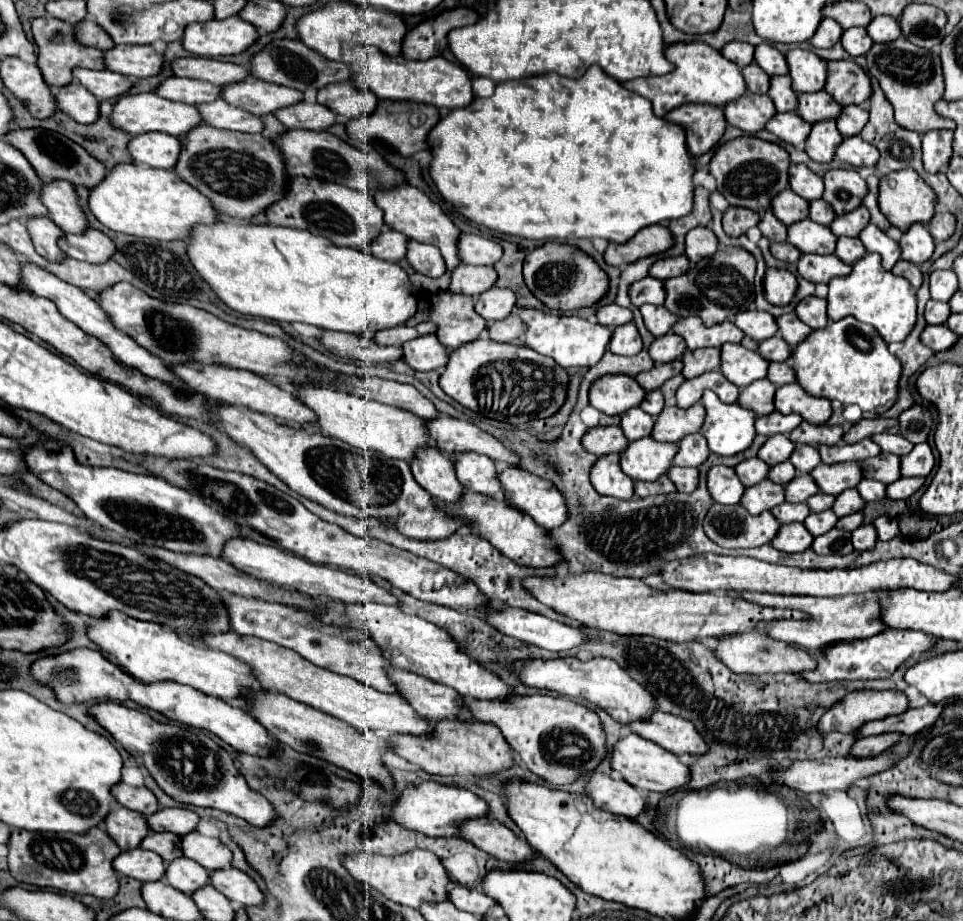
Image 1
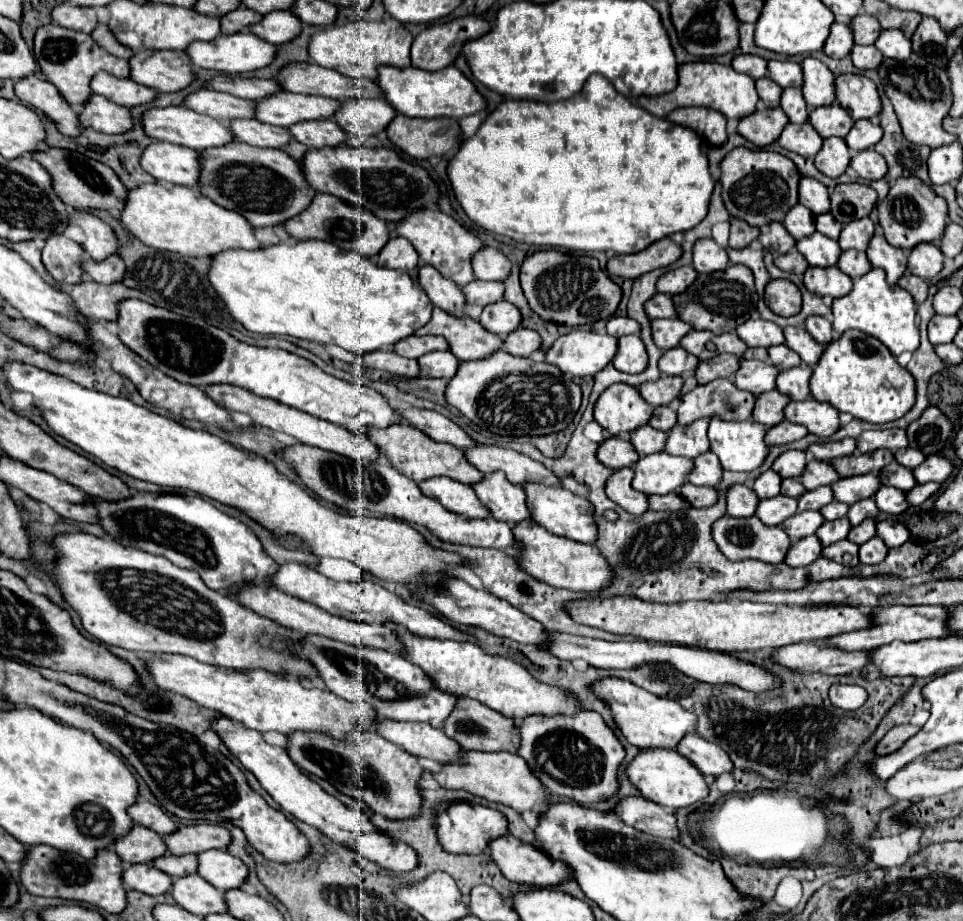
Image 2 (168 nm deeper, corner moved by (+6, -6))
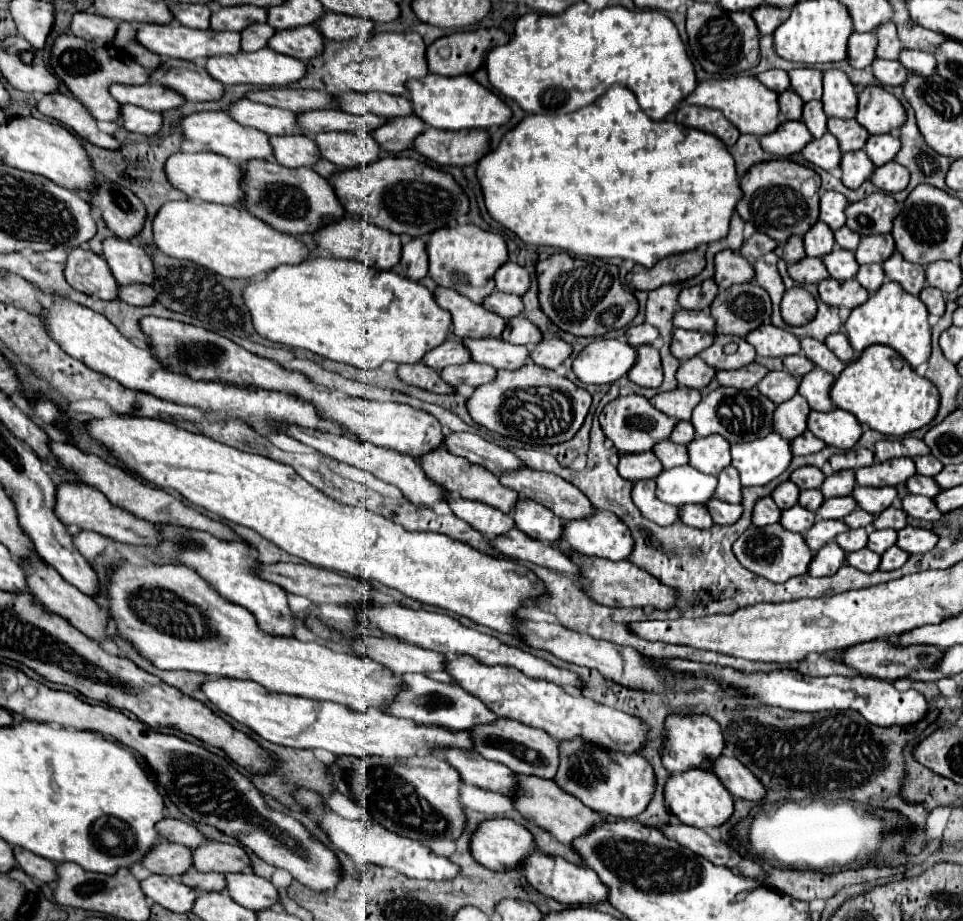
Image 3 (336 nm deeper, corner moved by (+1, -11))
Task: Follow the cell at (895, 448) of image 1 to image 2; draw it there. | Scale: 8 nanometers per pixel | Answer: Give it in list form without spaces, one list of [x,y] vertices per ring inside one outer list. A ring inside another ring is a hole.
[[[900,448],[900,450],[894,452],[894,456],[896,456],[896,462],[902,464],[902,466],[906,466],[906,468],[916,468],[916,466],[922,464],[924,458],[926,458],[926,456],[924,456],[920,450],[916,450],[916,448]]]

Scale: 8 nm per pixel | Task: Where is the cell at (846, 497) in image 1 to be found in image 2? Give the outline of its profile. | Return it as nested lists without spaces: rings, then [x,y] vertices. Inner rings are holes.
[[[868,498],[868,500],[860,500],[860,502],[852,504],[846,518],[850,520],[852,526],[856,526],[856,524],[860,524],[864,518],[876,518],[876,516],[878,516],[878,508],[876,508],[874,500]]]

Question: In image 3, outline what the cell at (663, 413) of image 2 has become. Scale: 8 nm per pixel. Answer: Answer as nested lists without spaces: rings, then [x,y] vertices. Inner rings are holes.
[[[679,421],[671,433],[671,439],[675,443],[683,443],[683,445],[689,445],[693,439],[695,439],[695,429],[689,421]]]

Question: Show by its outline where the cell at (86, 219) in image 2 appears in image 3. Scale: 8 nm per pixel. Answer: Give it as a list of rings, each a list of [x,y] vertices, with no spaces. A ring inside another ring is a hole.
[[[119,237],[105,239],[103,259],[109,263],[119,285],[153,285],[153,263],[139,245]]]

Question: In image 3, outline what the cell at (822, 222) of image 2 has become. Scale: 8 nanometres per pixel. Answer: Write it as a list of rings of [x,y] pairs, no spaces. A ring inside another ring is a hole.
[[[841,227],[835,231],[835,241],[839,247],[847,249],[847,251],[855,251],[857,245],[859,245],[859,239],[861,235],[859,233],[853,233],[849,227]]]

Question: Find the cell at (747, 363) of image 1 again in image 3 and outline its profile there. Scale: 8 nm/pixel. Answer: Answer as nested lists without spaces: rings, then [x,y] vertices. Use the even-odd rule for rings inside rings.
[[[771,371],[757,387],[761,393],[765,393],[765,397],[779,405],[783,401],[789,401],[797,393],[799,379],[787,371]]]

